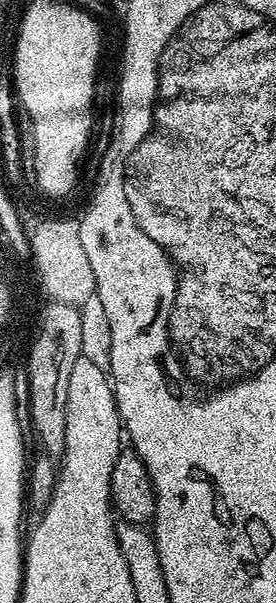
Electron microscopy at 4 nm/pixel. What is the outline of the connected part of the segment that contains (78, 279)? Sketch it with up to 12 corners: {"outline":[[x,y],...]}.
{"outline":[[77,218],[30,236],[43,292],[77,307],[96,293]]}

